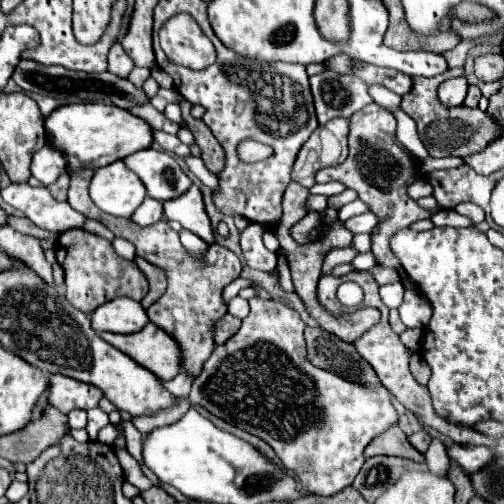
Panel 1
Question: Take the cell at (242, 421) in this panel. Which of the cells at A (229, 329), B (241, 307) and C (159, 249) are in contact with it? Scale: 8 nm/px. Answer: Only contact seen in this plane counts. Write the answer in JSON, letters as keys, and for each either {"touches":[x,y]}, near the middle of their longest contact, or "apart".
{"A":{"touches":[231,335]},"B":{"touches":[249,310]},"C":{"touches":[204,362]}}

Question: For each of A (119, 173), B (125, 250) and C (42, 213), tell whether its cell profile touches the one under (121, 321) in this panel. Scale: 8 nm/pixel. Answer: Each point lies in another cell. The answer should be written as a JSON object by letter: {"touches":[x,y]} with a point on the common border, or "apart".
{"A":"apart","B":"apart","C":"apart"}

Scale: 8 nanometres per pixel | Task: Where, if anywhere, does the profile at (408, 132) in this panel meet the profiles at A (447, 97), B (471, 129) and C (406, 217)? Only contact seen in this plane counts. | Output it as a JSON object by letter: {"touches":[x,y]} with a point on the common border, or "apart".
{"A":"apart","B":{"touches":[416,129]},"C":{"touches":[400,142]}}

